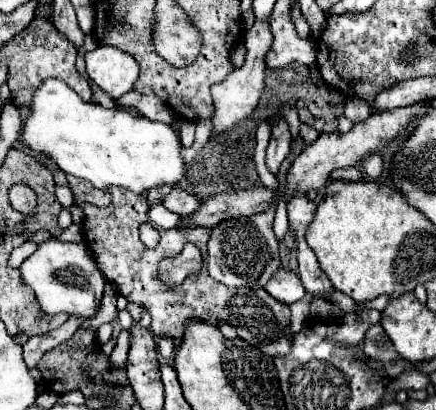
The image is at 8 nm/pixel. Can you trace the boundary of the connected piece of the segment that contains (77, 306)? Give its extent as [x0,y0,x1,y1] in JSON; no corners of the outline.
[20,237,106,319]

